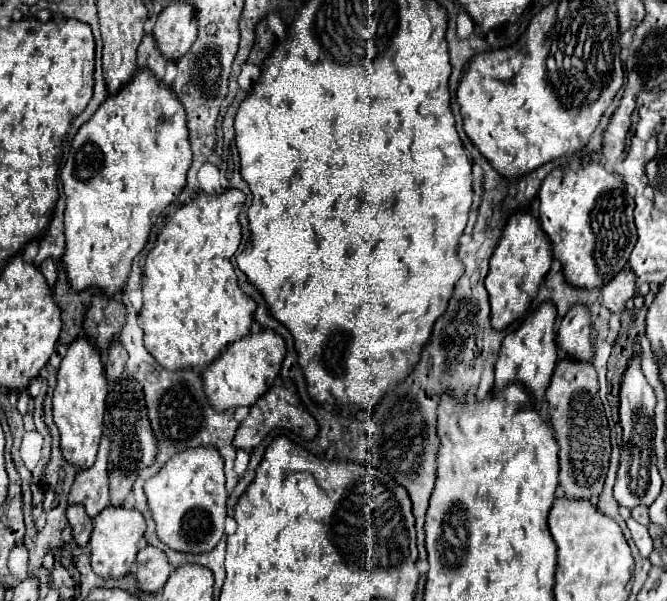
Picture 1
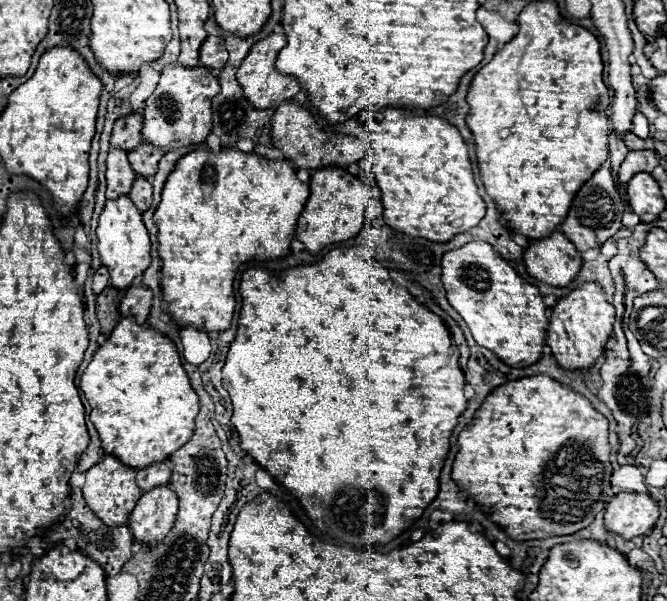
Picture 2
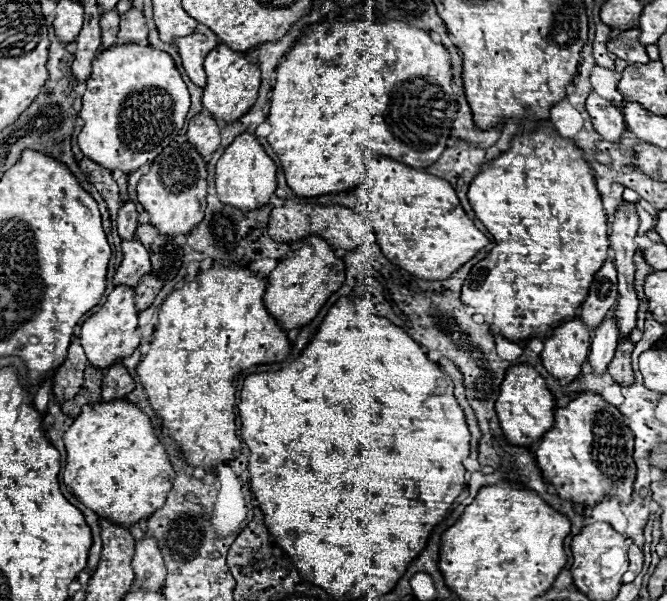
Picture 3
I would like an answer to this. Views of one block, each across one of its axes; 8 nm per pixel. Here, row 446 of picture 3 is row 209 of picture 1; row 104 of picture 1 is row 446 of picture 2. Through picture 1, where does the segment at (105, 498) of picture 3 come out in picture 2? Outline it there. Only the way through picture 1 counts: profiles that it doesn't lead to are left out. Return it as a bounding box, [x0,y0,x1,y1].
[80,318,198,470]

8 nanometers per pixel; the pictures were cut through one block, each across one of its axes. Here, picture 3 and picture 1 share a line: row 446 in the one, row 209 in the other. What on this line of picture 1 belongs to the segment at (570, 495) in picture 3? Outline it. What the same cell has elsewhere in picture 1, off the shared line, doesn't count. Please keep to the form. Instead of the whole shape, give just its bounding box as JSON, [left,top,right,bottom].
[538,162,638,288]

